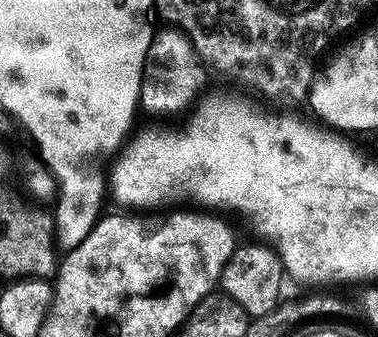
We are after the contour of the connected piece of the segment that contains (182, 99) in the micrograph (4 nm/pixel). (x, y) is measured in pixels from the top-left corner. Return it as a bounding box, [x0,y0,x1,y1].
[140,28,206,114]

